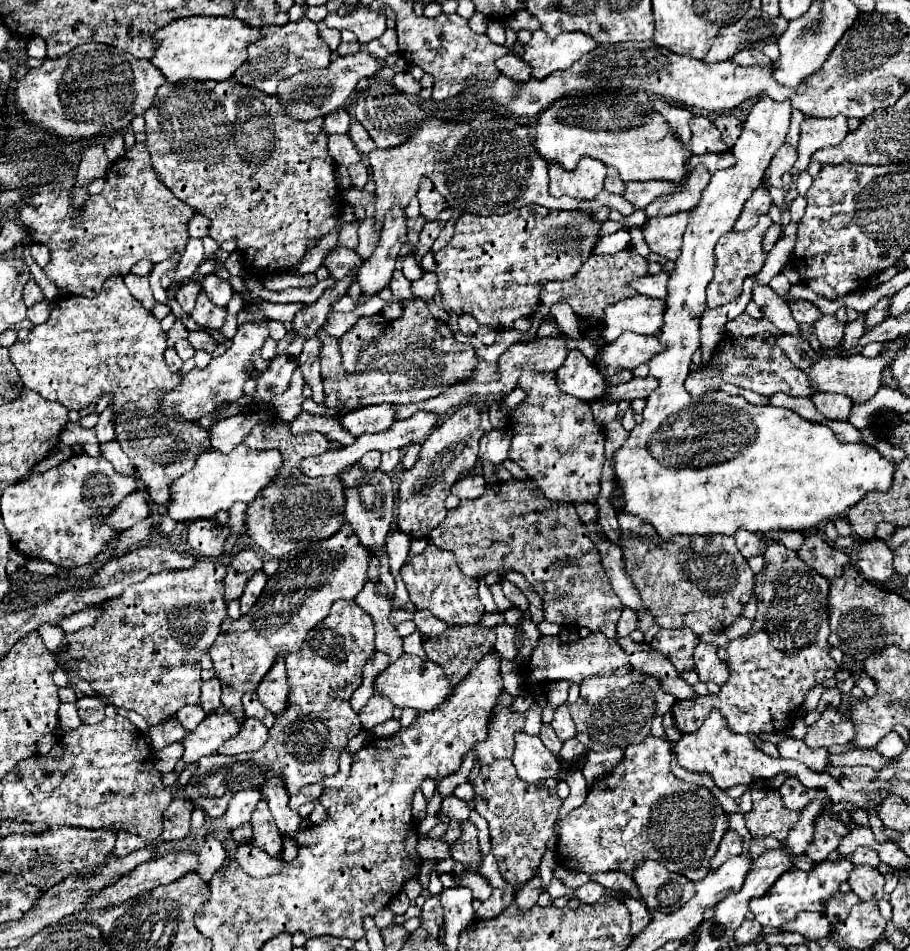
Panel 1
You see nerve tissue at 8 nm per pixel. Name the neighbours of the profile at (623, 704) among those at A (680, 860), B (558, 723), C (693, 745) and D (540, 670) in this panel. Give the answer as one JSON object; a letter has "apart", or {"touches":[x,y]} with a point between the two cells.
{"A":{"touches":[636,743]},"B":{"touches":[572,720]},"C":"apart","D":{"touches":[605,675]}}

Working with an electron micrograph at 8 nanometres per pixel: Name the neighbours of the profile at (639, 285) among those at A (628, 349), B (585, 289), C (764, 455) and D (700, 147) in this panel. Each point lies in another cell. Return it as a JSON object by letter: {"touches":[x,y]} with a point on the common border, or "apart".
{"A":"apart","B":{"touches":[635,278]},"C":{"touches":[666,285]},"D":"apart"}

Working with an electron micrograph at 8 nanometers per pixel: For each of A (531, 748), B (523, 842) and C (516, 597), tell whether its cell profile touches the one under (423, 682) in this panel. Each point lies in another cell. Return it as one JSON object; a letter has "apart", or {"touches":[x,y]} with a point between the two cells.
{"A":"apart","B":"apart","C":"apart"}

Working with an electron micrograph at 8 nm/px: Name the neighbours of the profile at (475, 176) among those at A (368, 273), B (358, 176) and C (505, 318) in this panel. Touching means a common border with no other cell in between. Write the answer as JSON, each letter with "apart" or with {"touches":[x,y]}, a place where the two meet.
{"A":{"touches":[389,210]},"B":{"touches":[368,168]},"C":{"touches":[520,207]}}

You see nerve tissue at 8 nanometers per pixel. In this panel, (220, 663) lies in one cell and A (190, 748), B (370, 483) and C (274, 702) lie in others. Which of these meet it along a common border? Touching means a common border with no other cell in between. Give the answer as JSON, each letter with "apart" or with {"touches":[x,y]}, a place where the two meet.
{"A":{"touches":[234,717]},"B":{"touches":[359,539]},"C":{"touches":[268,671]}}

